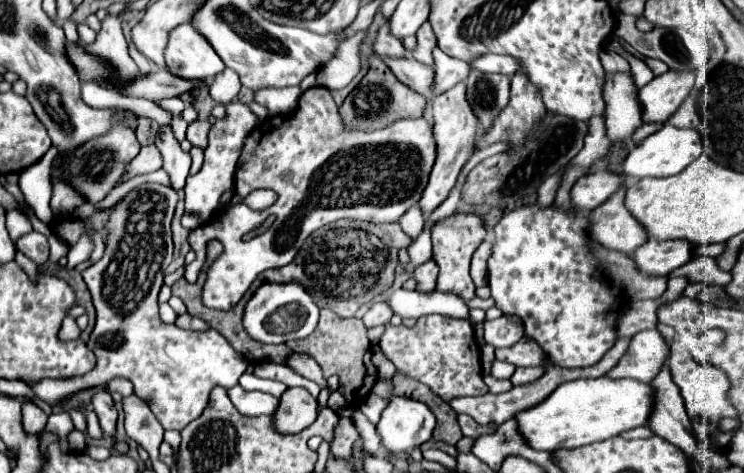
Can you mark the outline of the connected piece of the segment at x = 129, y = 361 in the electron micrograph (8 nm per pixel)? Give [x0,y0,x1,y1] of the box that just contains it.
[30,183,248,431]

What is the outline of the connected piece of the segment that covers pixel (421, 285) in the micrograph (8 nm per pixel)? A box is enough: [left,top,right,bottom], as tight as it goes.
[414,259,438,291]

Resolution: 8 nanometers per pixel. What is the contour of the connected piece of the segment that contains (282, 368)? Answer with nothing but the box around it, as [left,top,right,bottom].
[254,361,320,397]

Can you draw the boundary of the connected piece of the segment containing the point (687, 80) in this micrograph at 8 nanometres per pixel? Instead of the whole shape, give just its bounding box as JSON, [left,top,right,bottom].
[638,71,696,125]

